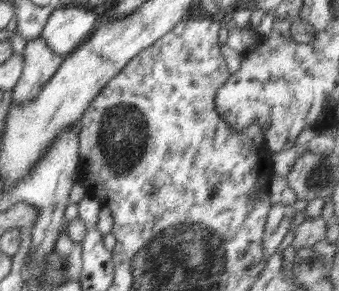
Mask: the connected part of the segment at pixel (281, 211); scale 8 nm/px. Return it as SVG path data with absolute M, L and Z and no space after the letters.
M282 203L271 205L269 213L267 214L262 241L263 255L266 260L274 254L278 245L282 242L284 236L286 236L295 212L292 205L282 205Z

